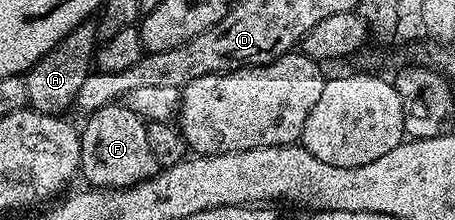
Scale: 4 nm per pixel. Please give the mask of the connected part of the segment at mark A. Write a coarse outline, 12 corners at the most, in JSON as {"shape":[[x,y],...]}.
{"shape":[[94,22],[26,72],[30,110],[62,116],[92,74]]}

